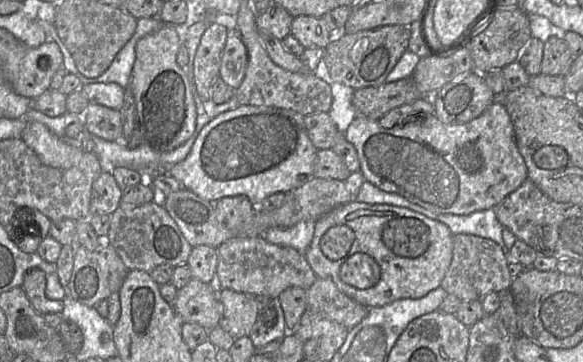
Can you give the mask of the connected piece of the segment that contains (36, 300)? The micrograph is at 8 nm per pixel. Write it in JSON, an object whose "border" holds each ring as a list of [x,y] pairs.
{"border":[[[38,268],[30,269],[24,275],[22,289],[25,291],[32,307],[40,314],[61,313],[63,300],[49,299],[46,296],[46,277],[44,271]]]}

